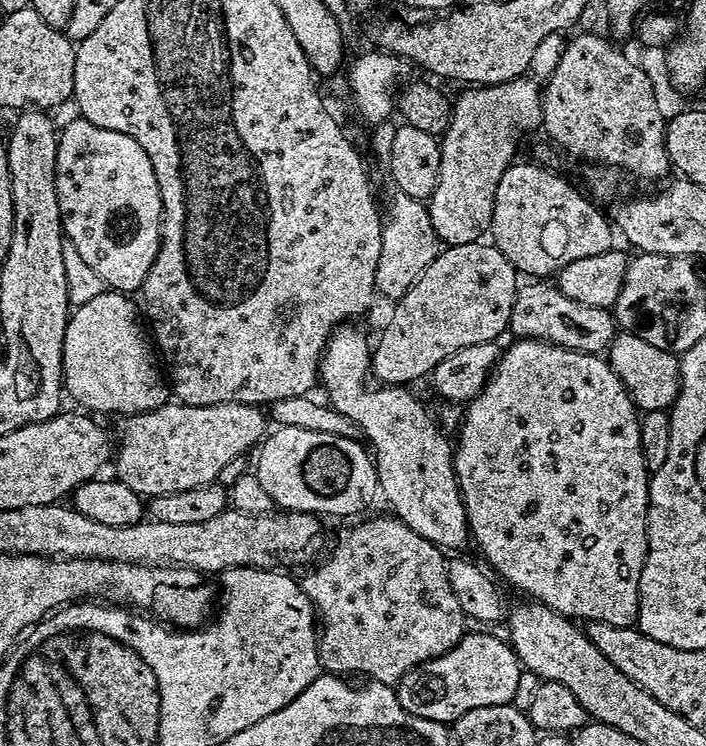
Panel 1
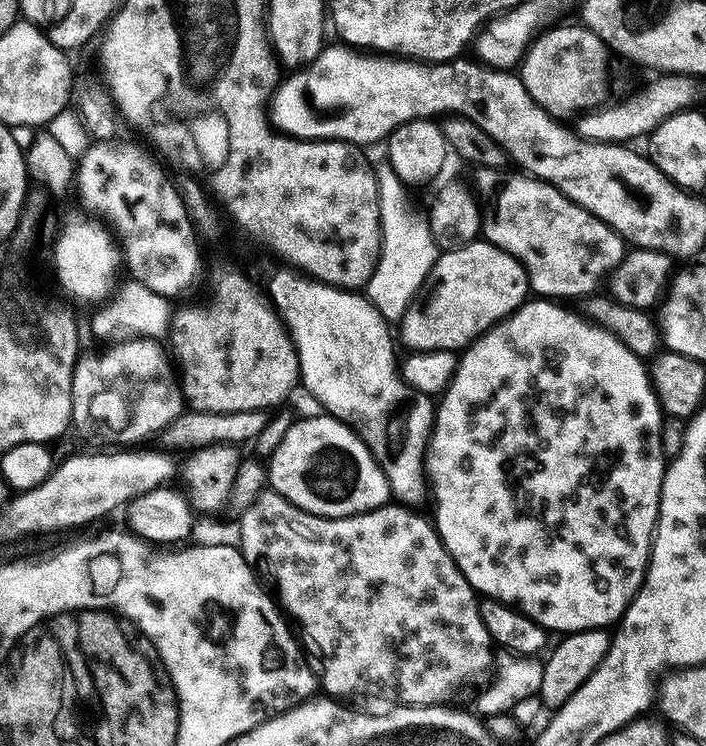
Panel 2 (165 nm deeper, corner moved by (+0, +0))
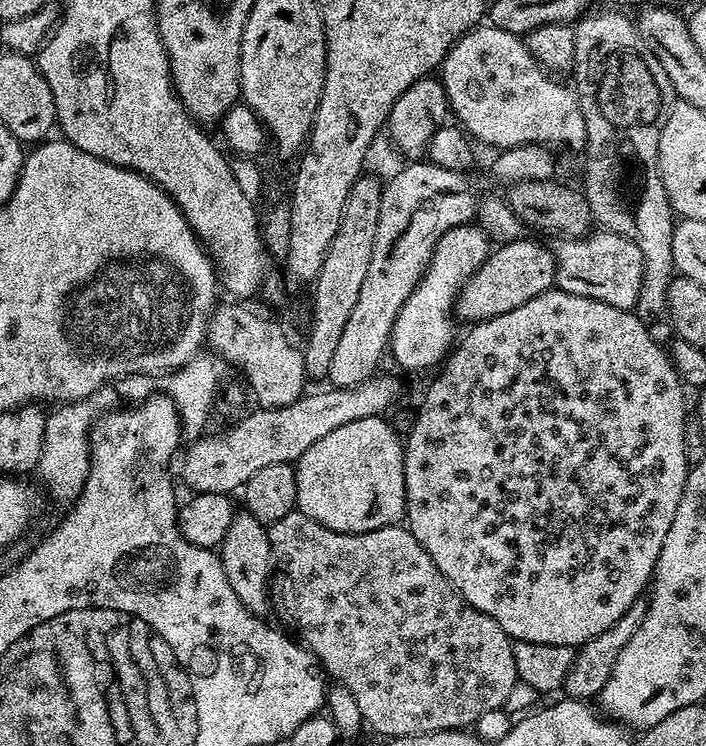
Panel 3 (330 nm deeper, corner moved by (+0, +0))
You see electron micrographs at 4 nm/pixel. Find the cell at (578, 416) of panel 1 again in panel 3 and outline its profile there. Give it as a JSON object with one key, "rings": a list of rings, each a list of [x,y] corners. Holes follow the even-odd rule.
{"rings":[[[549,290],[538,294],[538,298],[530,298],[530,302],[526,302],[506,314],[498,314],[489,320],[473,323],[469,328],[472,329],[465,334],[464,341],[461,344],[459,341],[451,349],[447,359],[443,361],[442,367],[439,369],[440,377],[429,386],[428,393],[425,394],[424,401],[421,402],[420,409],[416,412],[416,421],[413,422],[412,429],[408,432],[408,440],[406,436],[403,441],[406,527],[412,531],[414,538],[418,538],[418,542],[426,550],[426,554],[430,554],[430,558],[434,558],[434,566],[438,566],[438,570],[442,570],[442,574],[456,589],[457,594],[472,608],[494,618],[494,622],[498,622],[498,626],[502,626],[502,630],[511,636],[513,641],[525,640],[535,644],[570,644],[573,646],[585,644],[598,638],[598,634],[610,630],[614,626],[614,622],[618,622],[618,618],[622,618],[622,614],[626,614],[626,610],[630,610],[630,606],[634,606],[634,602],[645,595],[655,573],[658,554],[662,550],[662,542],[666,542],[666,533],[670,531],[670,524],[674,522],[674,510],[678,510],[678,502],[682,498],[682,490],[690,467],[689,455],[684,448],[685,385],[676,369],[673,368],[669,353],[648,337],[646,326],[642,326],[642,322],[638,322],[635,311],[615,308],[606,302],[598,302],[578,294]]]}

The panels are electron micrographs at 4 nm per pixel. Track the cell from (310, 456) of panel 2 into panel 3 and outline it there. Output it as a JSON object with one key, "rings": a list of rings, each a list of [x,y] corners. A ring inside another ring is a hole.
{"rings":[[[383,415],[346,422],[296,461],[296,508],[335,532],[369,532],[405,519],[404,445]]]}

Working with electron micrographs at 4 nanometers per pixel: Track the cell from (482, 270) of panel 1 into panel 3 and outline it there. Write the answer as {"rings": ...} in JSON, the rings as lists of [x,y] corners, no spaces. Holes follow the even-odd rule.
{"rings":[[[510,240],[499,245],[497,250],[489,251],[482,266],[465,282],[456,295],[454,312],[467,322],[489,320],[498,314],[506,314],[530,298],[549,291],[556,278],[556,261],[553,251],[536,240]]]}

